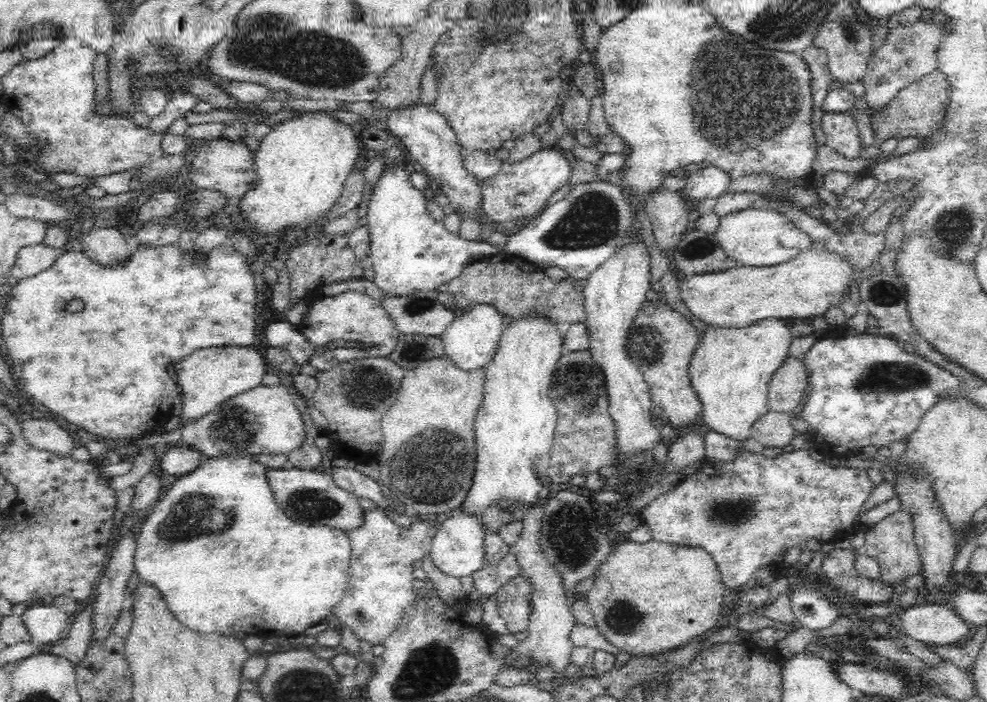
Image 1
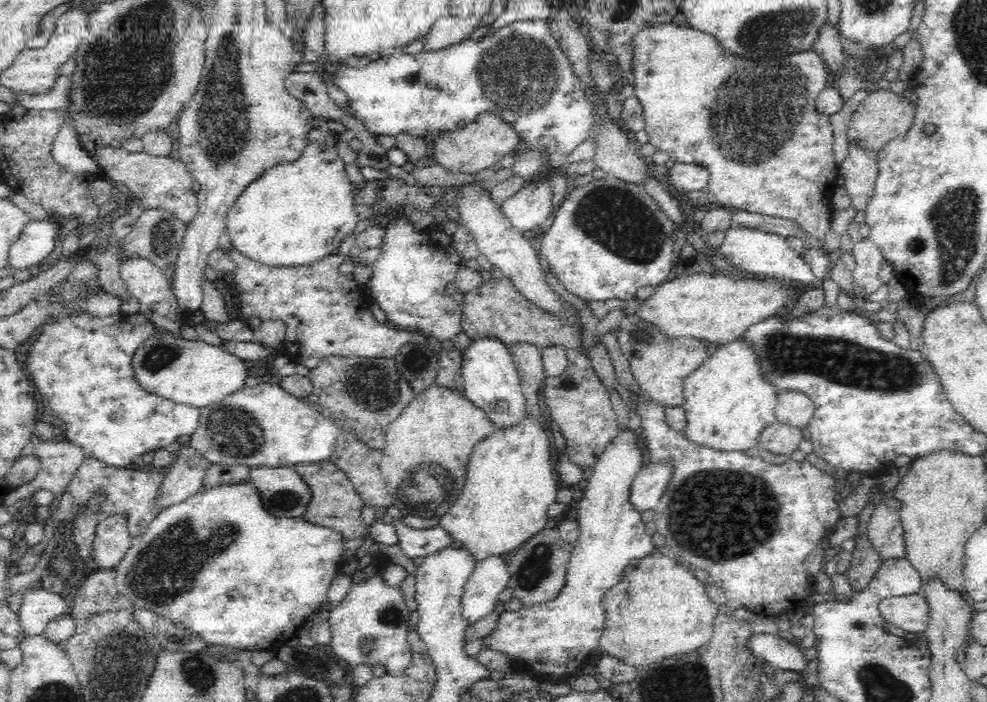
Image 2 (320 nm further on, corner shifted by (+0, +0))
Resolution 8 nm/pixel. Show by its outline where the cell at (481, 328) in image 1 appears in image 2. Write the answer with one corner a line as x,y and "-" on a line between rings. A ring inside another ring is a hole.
483,335
482,338
475,339
461,353
460,380
464,395
486,412
486,416
492,419
495,427
515,423
526,412
525,396
521,391
513,356
506,343
493,335

